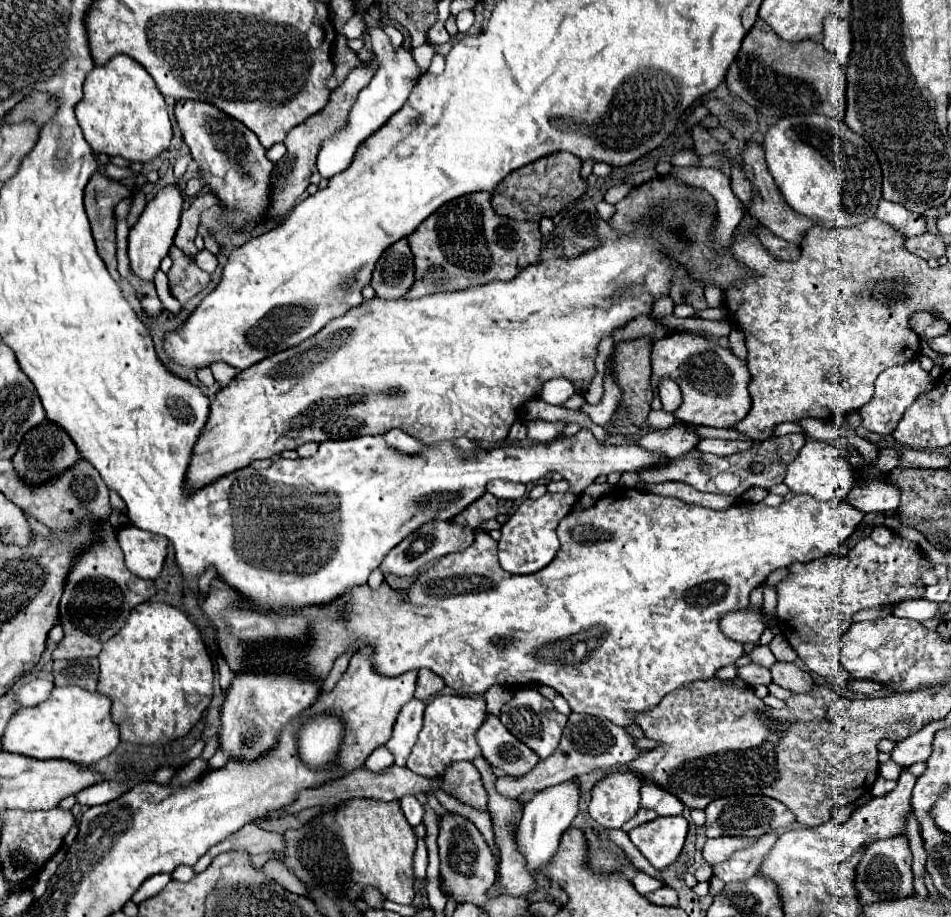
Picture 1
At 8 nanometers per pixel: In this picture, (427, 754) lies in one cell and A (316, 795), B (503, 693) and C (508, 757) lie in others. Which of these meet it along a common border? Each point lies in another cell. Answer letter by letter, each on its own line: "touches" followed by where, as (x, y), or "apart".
A: touches (422, 775)
B: touches (486, 704)
C: touches (477, 732)

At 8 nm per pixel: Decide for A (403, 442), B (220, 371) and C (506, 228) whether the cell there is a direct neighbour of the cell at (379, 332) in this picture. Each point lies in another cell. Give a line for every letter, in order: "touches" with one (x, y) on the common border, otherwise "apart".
A: touches (407, 433)
B: touches (231, 380)
C: touches (471, 286)

